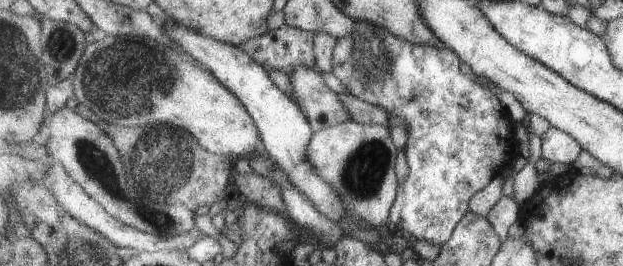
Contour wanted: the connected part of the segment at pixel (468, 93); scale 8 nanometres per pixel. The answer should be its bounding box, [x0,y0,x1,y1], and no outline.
[333,20,520,247]

